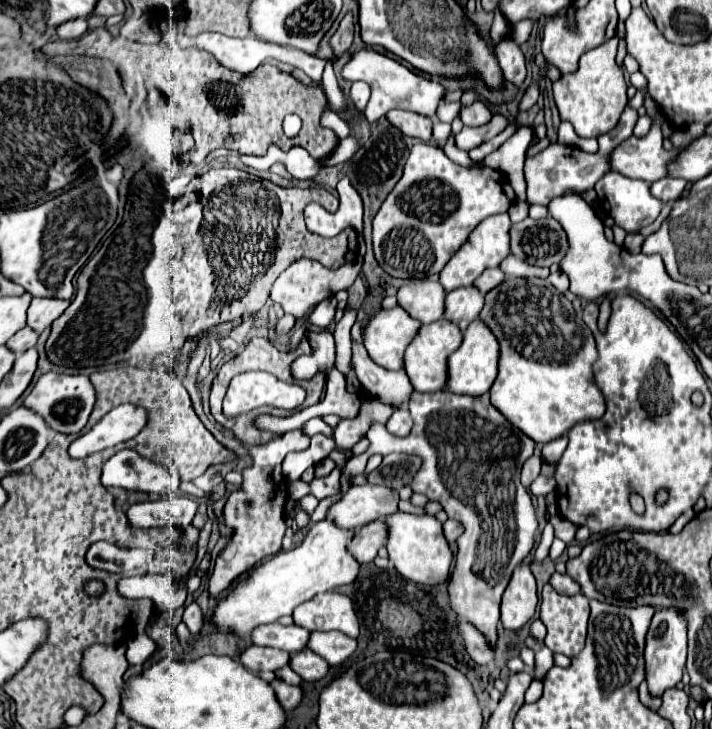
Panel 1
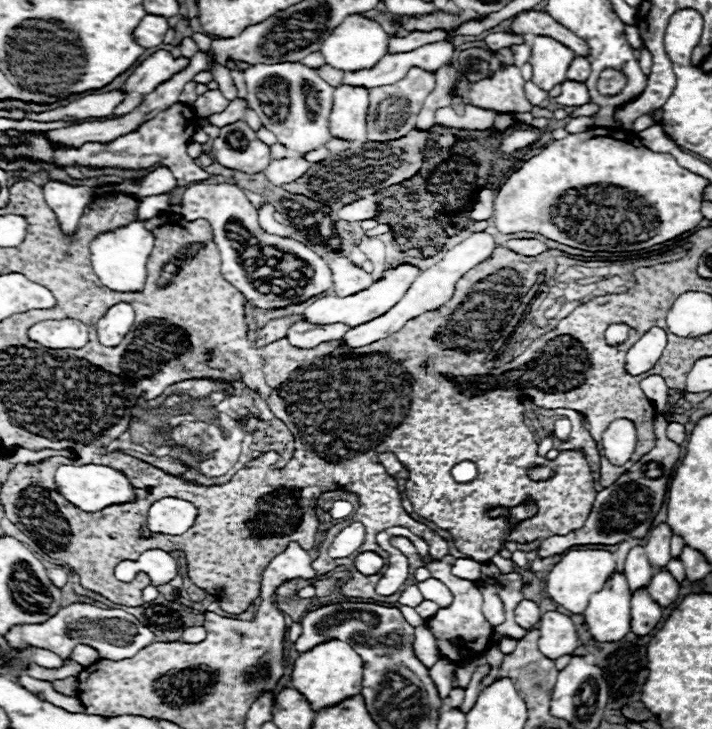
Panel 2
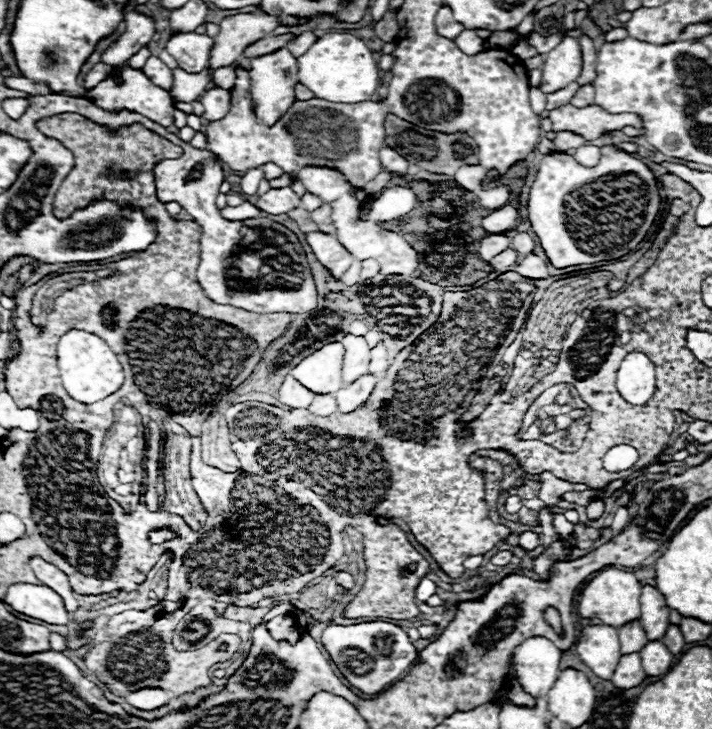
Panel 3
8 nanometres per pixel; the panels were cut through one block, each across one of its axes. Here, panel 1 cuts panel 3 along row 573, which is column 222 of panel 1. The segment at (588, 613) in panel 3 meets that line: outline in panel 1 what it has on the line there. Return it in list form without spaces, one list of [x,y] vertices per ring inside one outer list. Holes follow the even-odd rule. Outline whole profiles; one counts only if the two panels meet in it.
[[[330,518],[316,522],[314,528],[308,530],[302,546],[296,546],[290,552],[278,552],[268,562],[262,562],[244,574],[236,586],[220,598],[212,620],[216,626],[220,626],[220,630],[250,634],[260,624],[276,622],[282,616],[292,616],[296,606],[320,592],[352,584],[360,572],[360,562],[350,554],[350,550],[346,550],[354,530],[356,528],[342,530],[340,526],[334,526]]]

